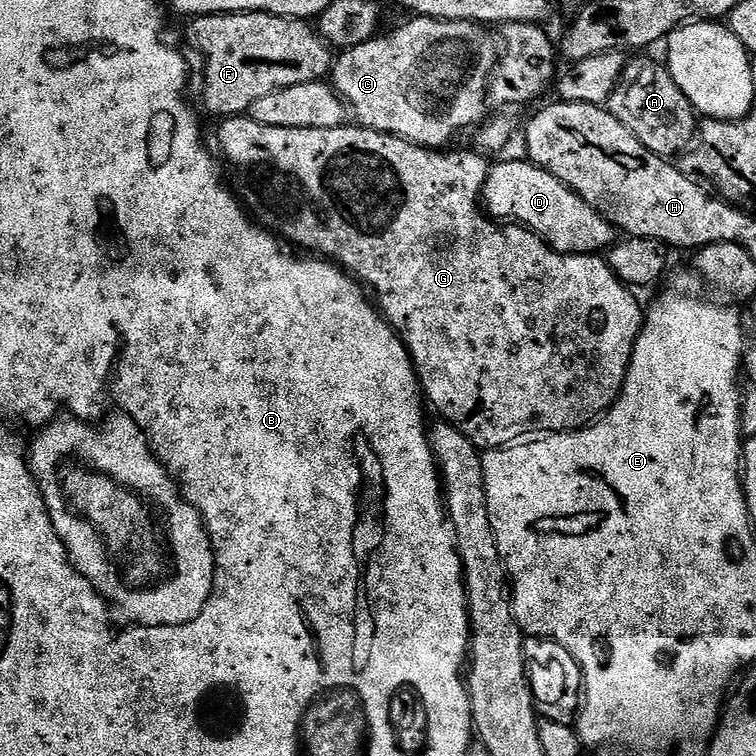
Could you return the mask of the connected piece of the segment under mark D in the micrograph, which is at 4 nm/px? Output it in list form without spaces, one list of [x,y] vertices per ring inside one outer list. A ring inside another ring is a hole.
[[[527,158],[521,160],[504,160],[501,164],[493,163],[488,169],[488,177],[484,183],[482,204],[489,217],[500,222],[519,224],[522,228],[529,228],[535,236],[541,236],[555,252],[562,252],[565,256],[591,256],[603,253],[614,243],[614,229],[598,210],[594,210],[574,190],[570,190],[558,178]]]

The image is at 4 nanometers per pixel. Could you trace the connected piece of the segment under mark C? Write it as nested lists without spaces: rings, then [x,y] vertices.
[[[417,16],[409,19],[409,24],[404,24],[401,28],[393,30],[389,36],[385,34],[377,35],[376,39],[368,40],[364,44],[359,44],[353,48],[343,49],[335,57],[332,71],[330,73],[331,87],[335,88],[337,96],[344,101],[345,105],[356,115],[355,123],[361,128],[378,130],[391,136],[400,136],[403,140],[409,140],[411,144],[419,144],[422,148],[433,150],[443,149],[459,132],[475,129],[477,125],[485,119],[484,104],[486,105],[486,89],[492,79],[492,74],[496,70],[498,63],[498,44],[492,41],[492,36],[487,27],[482,24],[472,24],[461,20],[432,20],[428,16]]]

